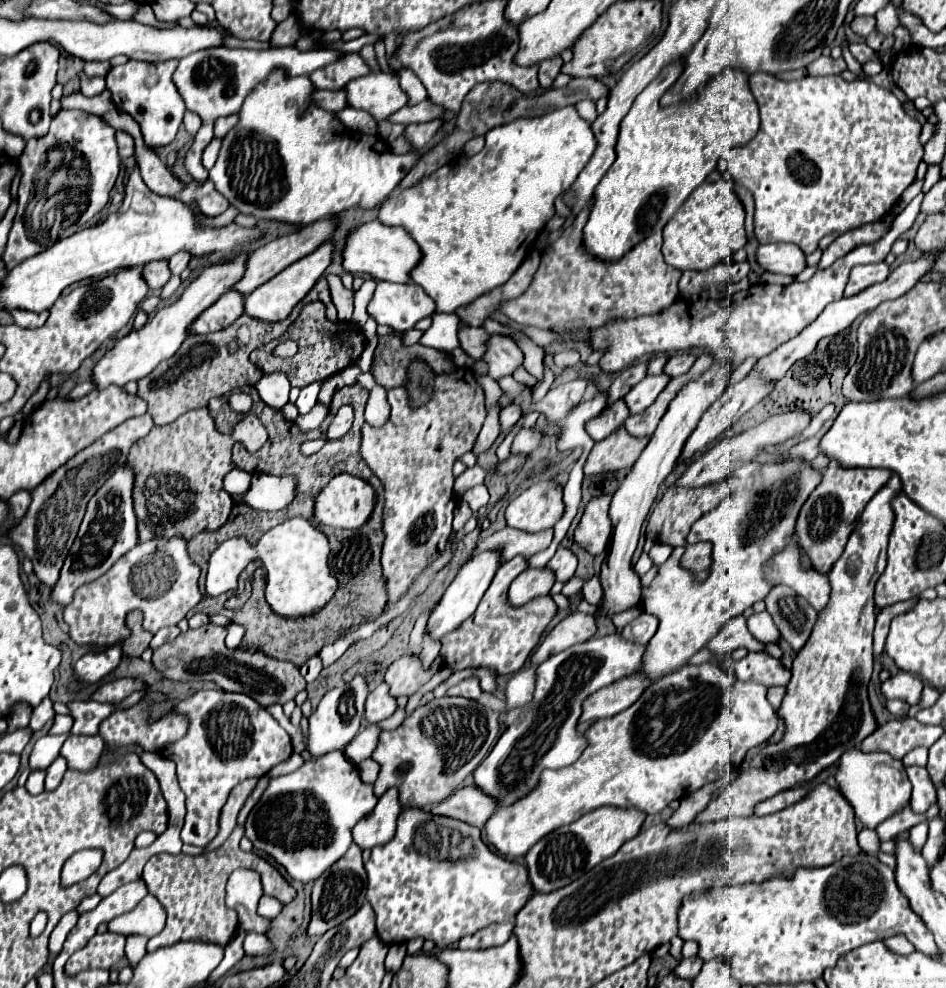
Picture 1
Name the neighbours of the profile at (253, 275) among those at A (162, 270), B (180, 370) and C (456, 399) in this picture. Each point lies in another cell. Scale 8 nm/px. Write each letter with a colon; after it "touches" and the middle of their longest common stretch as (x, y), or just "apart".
A: apart
B: apart
C: apart

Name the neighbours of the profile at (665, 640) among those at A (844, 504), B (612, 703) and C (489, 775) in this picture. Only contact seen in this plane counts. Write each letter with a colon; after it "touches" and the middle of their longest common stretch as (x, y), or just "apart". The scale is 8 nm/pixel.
A: touches (804, 501)
B: touches (644, 676)
C: touches (641, 659)

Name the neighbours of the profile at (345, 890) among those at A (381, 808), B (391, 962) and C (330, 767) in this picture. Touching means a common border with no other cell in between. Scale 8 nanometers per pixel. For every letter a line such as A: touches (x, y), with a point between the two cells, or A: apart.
A: touches (357, 845)
B: apart
C: touches (334, 863)

